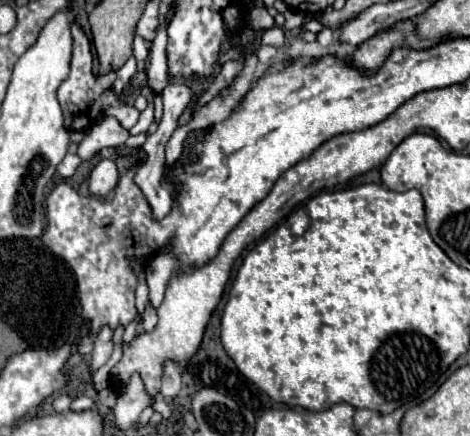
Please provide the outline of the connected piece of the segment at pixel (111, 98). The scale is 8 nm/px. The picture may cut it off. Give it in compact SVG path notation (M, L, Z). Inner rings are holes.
M75 21L71 23L71 35L73 35L71 71L69 71L69 77L57 89L57 101L59 101L61 109L63 109L65 127L69 131L85 131L91 125L95 125L99 117L113 115L115 119L119 119L119 123L125 129L131 129L137 123L137 119L139 119L139 111L133 105L127 105L121 97L115 95L113 83L117 79L117 71L109 71L105 75L93 75L91 73L91 45L89 45L89 37L85 35L83 27L79 27Z

